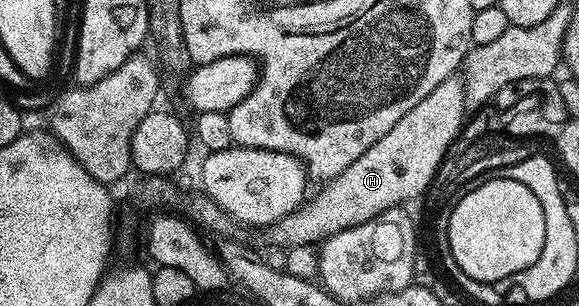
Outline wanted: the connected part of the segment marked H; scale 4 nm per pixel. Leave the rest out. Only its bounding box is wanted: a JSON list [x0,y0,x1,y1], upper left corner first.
[269,75,468,250]

